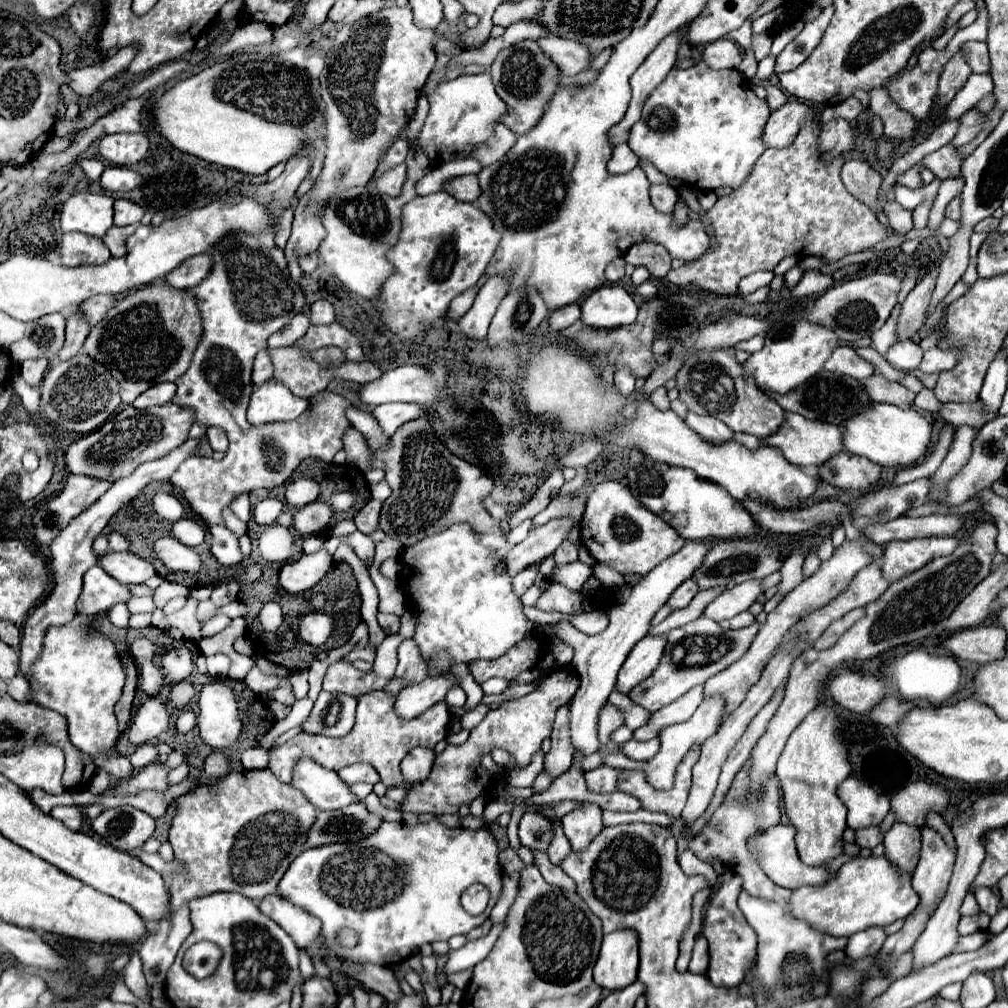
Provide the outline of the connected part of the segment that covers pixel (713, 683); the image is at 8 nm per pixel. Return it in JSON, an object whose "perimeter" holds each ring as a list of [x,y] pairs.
{"perimeter":[[[869,538],[845,540],[839,548],[835,548],[833,556],[821,564],[819,574],[813,574],[811,578],[805,578],[797,588],[793,588],[793,590],[781,600],[781,604],[779,604],[771,614],[767,614],[767,622],[761,626],[761,630],[759,630],[759,634],[755,636],[755,642],[751,644],[751,648],[747,650],[747,654],[745,654],[739,662],[731,664],[727,670],[715,674],[713,678],[709,678],[709,680],[705,682],[705,694],[715,694],[715,692],[719,692],[719,694],[725,696],[725,700],[727,700],[725,716],[731,714],[731,710],[735,710],[735,708],[743,702],[747,690],[759,680],[761,670],[765,668],[767,660],[771,658],[771,654],[775,652],[775,648],[777,648],[777,644],[779,644],[779,638],[783,638],[783,634],[785,634],[803,614],[809,614],[811,610],[815,610],[815,608],[827,604],[831,598],[835,598],[835,596],[853,580],[853,576],[855,576],[861,568],[865,568],[865,566],[869,566],[869,564],[873,564],[873,562],[879,562],[881,556],[883,556],[883,550],[885,550],[883,544],[877,544],[877,542],[869,540]]]}

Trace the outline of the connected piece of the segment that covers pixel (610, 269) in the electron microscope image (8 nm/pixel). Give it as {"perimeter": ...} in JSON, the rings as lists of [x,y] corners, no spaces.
{"perimeter":[[[617,258],[615,262],[611,262],[611,266],[607,266],[607,270],[605,270],[605,276],[607,276],[607,282],[611,282],[611,284],[619,282],[625,276],[625,260]]]}

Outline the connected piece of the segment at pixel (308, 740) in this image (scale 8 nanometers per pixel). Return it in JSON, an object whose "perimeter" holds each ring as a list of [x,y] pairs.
{"perimeter":[[[371,690],[371,692],[361,694],[359,704],[357,704],[357,718],[355,718],[353,732],[349,732],[343,738],[327,738],[321,734],[301,732],[295,738],[287,740],[283,746],[273,748],[269,752],[269,768],[275,772],[279,782],[289,784],[295,764],[303,758],[311,758],[313,762],[321,764],[323,768],[335,770],[335,772],[339,772],[341,768],[355,764],[355,762],[367,762],[367,764],[375,766],[375,770],[381,776],[381,782],[387,788],[403,784],[403,776],[399,774],[399,762],[403,760],[403,756],[409,750],[413,750],[415,746],[435,748],[437,742],[447,738],[447,730],[449,730],[452,717],[447,704],[437,702],[435,706],[431,706],[421,716],[405,720],[405,718],[397,716],[395,700],[397,700],[395,696],[391,696],[383,690]]]}

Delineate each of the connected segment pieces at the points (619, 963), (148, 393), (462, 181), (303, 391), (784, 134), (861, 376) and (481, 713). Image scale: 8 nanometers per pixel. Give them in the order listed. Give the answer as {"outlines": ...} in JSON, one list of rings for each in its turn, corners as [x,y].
{"outlines":[[[[629,930],[603,936],[601,952],[593,968],[593,980],[605,990],[621,990],[637,980],[639,952],[635,934]]],[[[163,382],[163,384],[155,384],[149,390],[145,390],[135,402],[133,406],[139,410],[151,408],[151,406],[161,406],[171,402],[171,398],[175,396],[175,384],[173,382]]],[[[473,174],[457,176],[457,178],[447,180],[443,190],[461,202],[475,202],[475,198],[479,196],[479,182],[477,182],[477,176]]],[[[275,348],[269,350],[269,354],[275,366],[275,378],[287,384],[287,388],[299,398],[311,398],[325,390],[331,378],[347,380],[347,362],[333,370],[325,370],[299,348]]],[[[787,102],[779,110],[771,112],[761,138],[767,146],[773,146],[773,148],[789,146],[795,134],[799,132],[799,126],[811,118],[815,118],[813,108],[801,102]]],[[[839,346],[835,350],[835,354],[831,356],[831,360],[827,360],[825,368],[831,372],[837,372],[837,374],[851,376],[855,380],[865,380],[875,372],[875,366],[871,362],[867,362],[865,358],[861,358],[849,346]]],[[[479,704],[477,708],[473,708],[471,712],[467,712],[467,714],[461,716],[461,726],[465,730],[473,730],[487,716],[487,712],[489,712],[489,706],[487,704]]]]}

